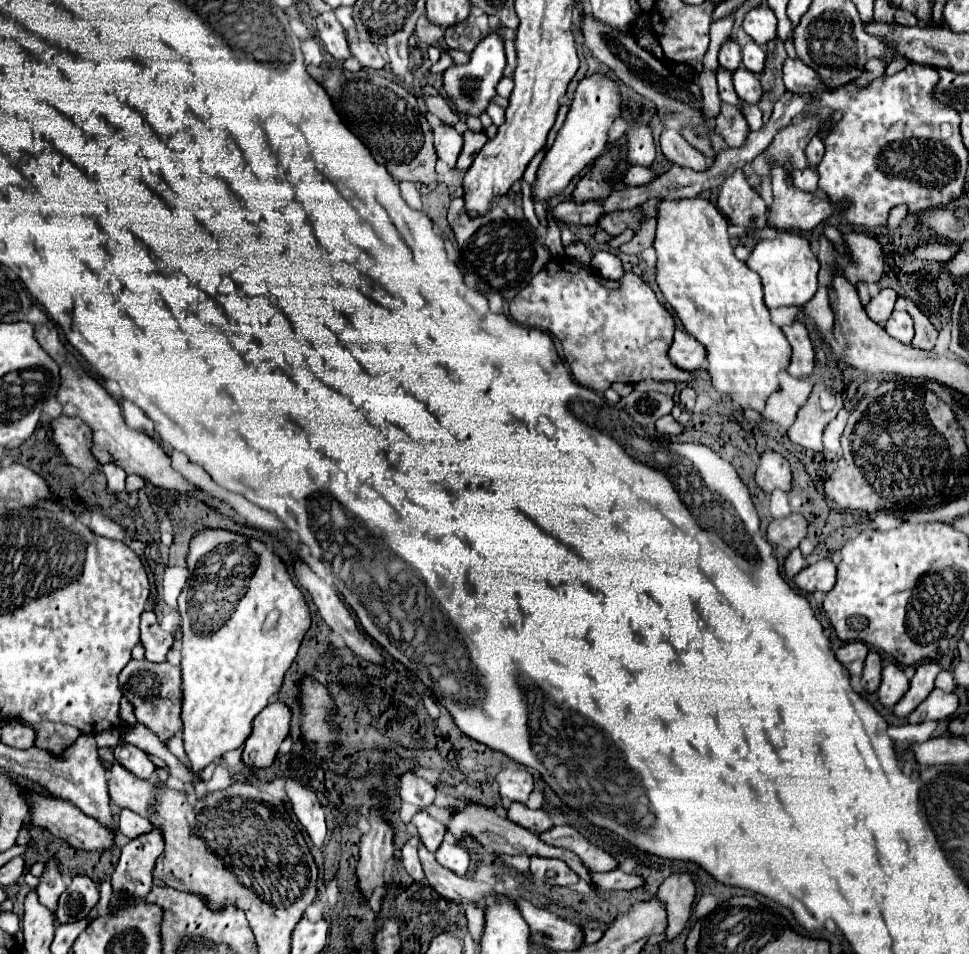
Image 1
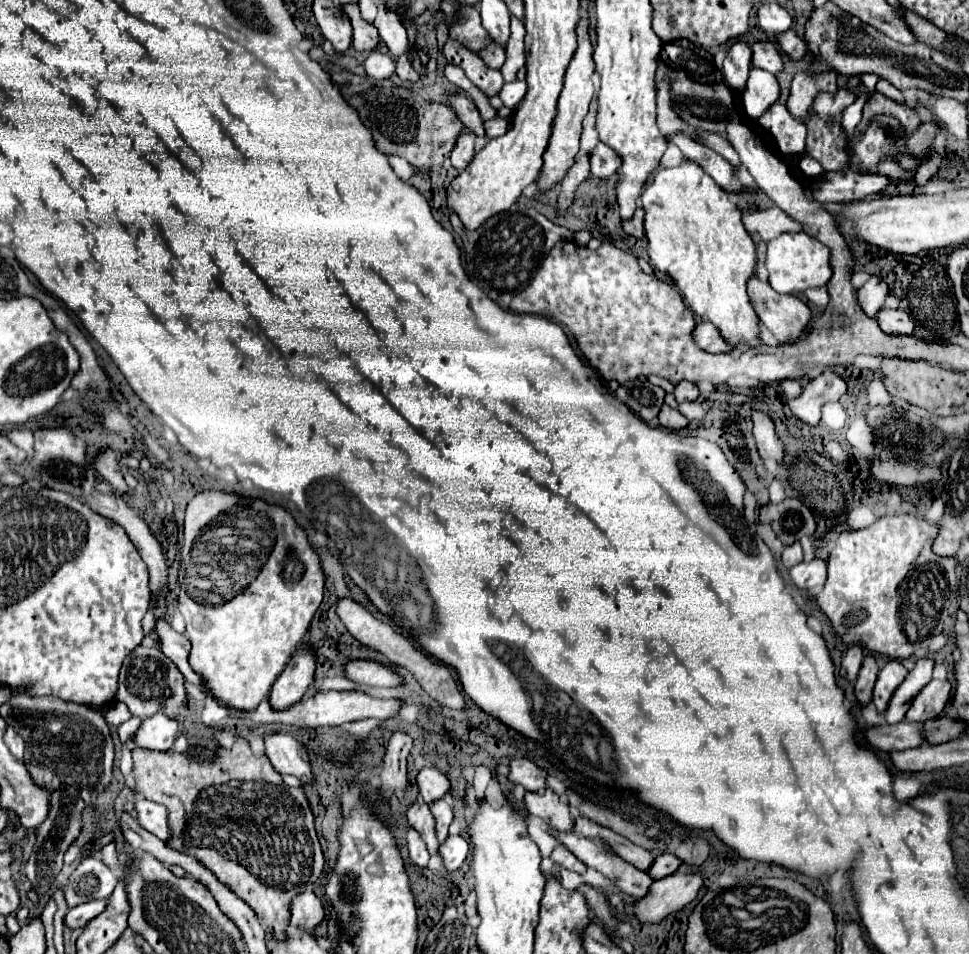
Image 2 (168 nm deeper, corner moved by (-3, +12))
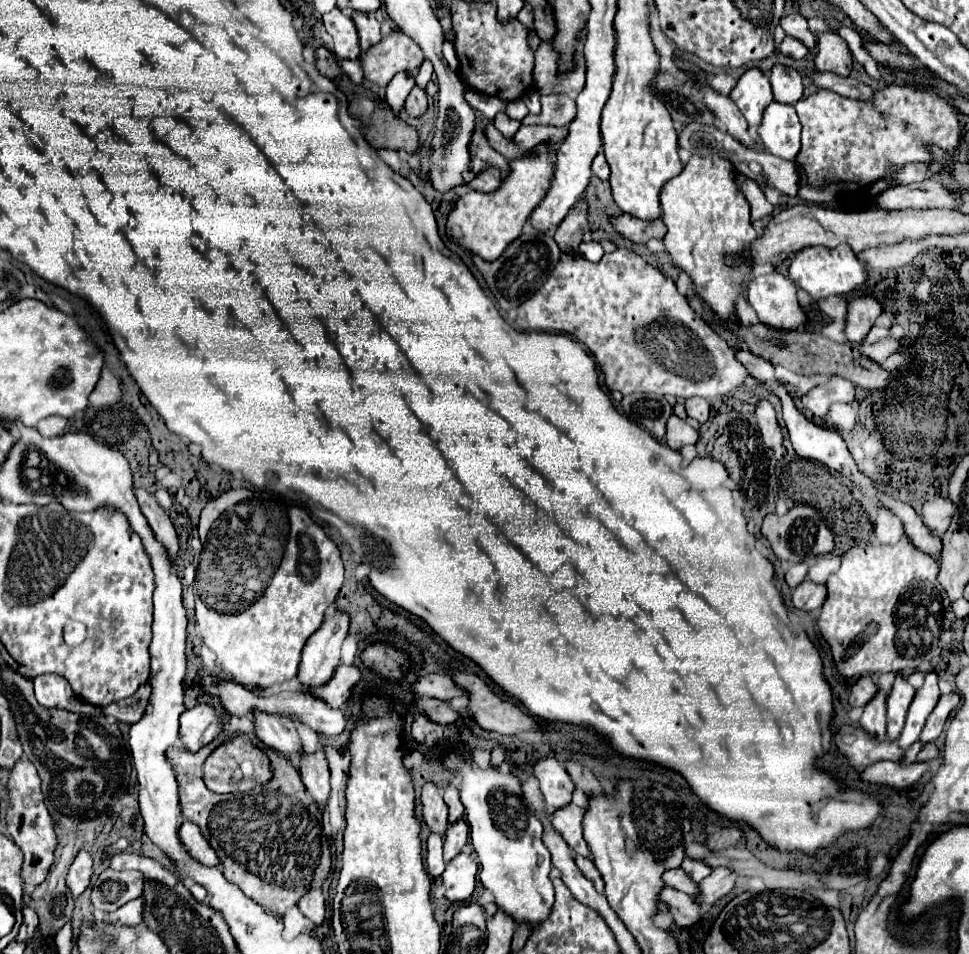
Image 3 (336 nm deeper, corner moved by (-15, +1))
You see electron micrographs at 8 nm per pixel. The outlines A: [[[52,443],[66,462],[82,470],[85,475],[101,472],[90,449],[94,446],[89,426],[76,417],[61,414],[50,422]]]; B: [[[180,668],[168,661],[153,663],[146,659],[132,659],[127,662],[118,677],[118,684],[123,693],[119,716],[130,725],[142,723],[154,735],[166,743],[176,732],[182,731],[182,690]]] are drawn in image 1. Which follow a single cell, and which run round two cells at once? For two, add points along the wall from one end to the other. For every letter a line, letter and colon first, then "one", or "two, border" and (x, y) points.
A: one
B: two, border (123, 697), (127, 698), (133, 706), (135, 721)

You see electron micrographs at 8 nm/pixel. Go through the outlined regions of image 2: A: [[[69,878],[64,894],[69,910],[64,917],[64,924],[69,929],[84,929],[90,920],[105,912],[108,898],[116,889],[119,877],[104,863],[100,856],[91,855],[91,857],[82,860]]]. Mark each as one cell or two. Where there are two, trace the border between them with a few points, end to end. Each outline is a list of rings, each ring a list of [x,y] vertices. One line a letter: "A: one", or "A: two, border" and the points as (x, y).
A: two, border (107, 899), (91, 899), (69, 908)

